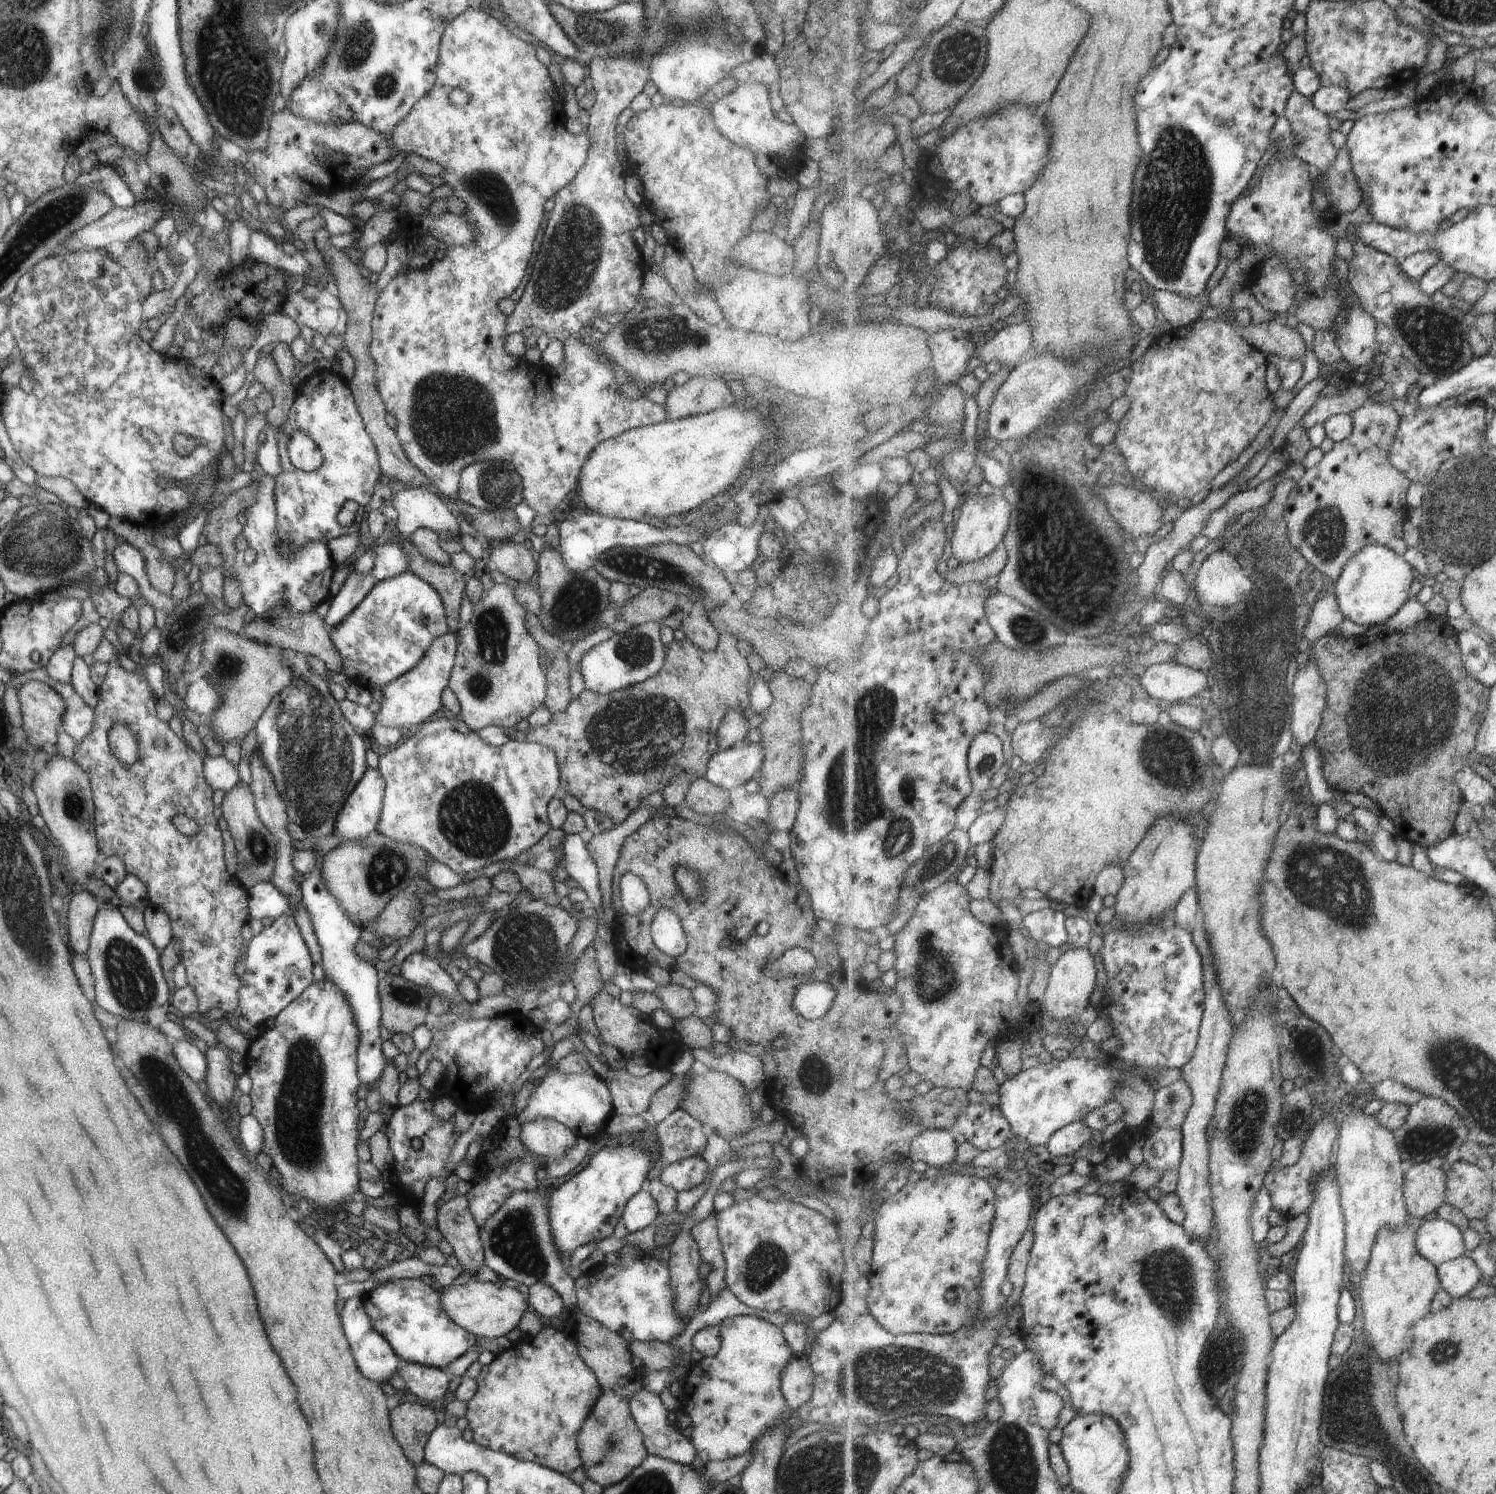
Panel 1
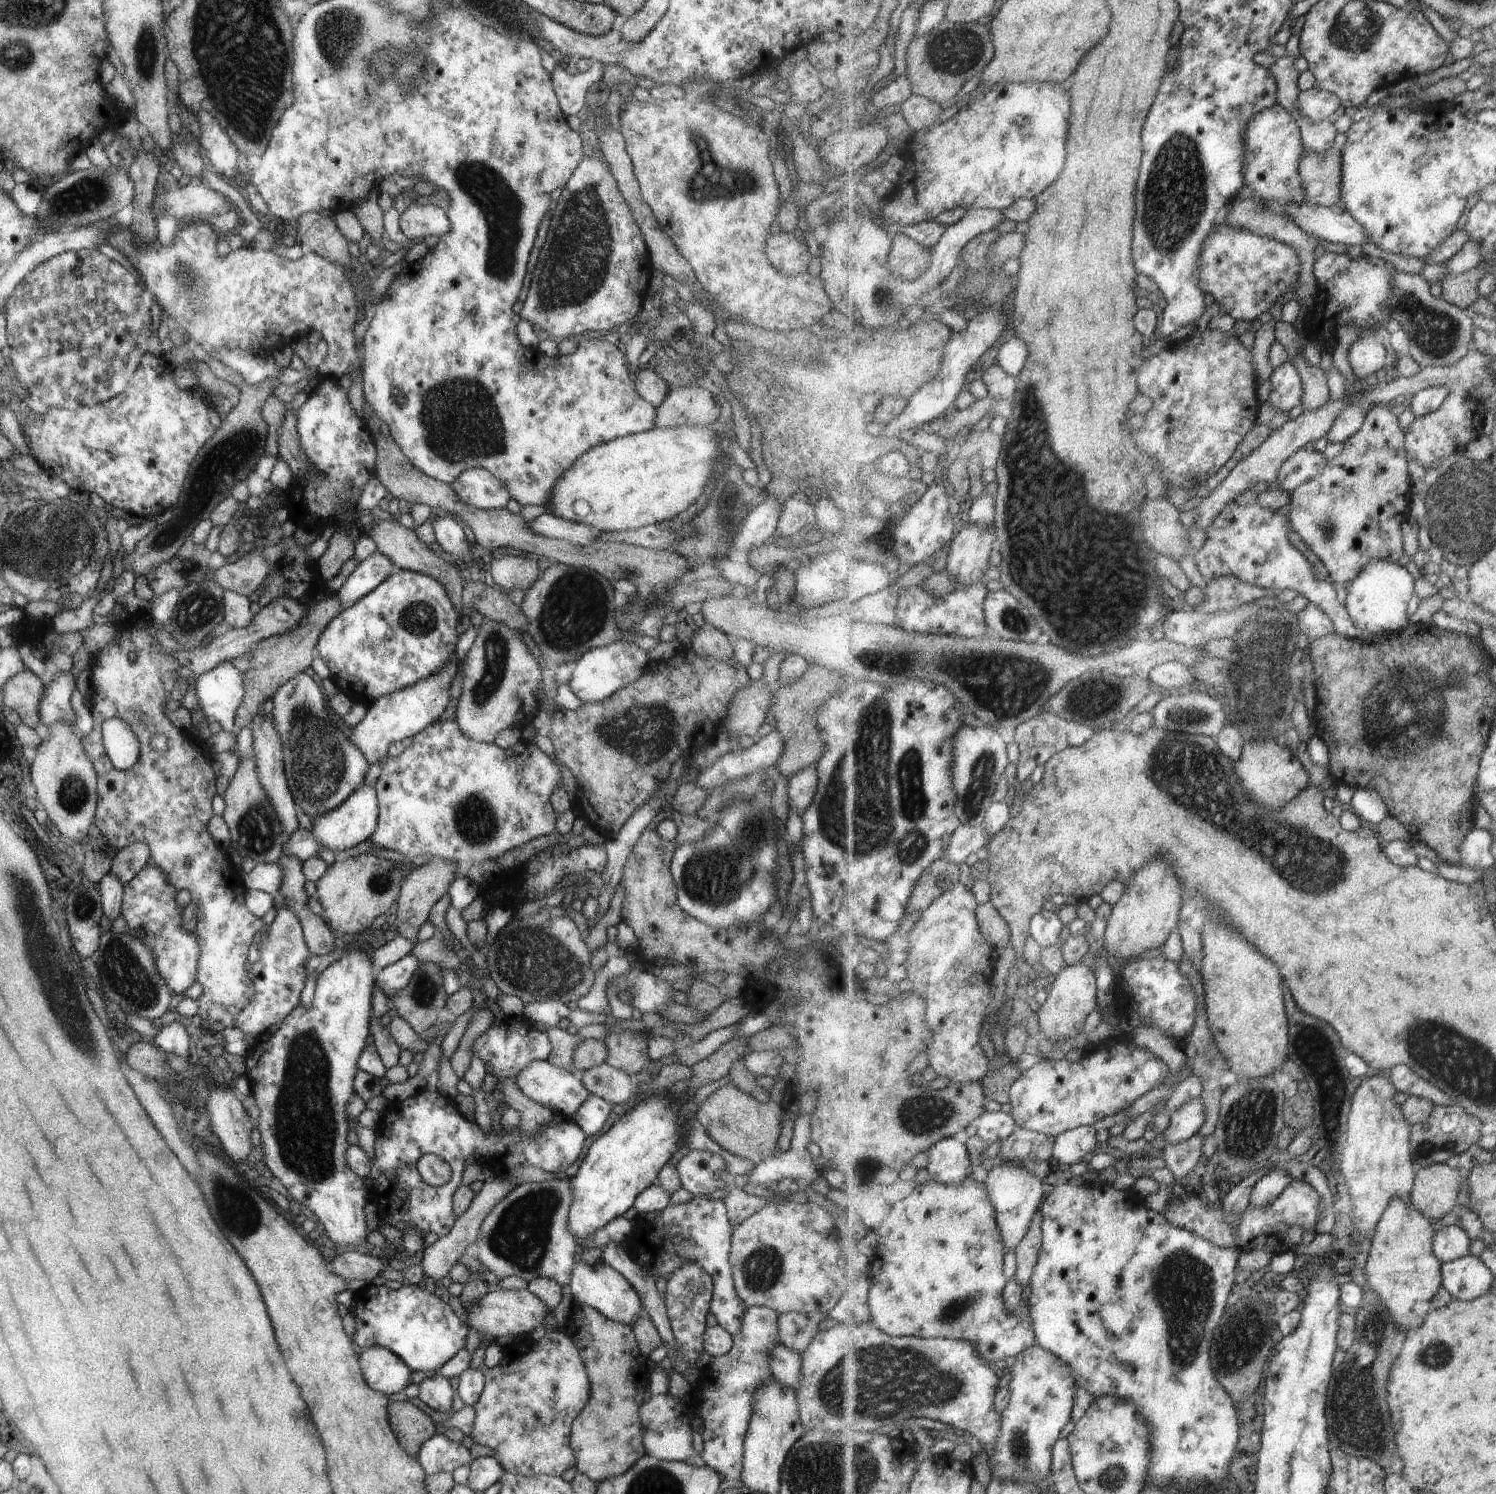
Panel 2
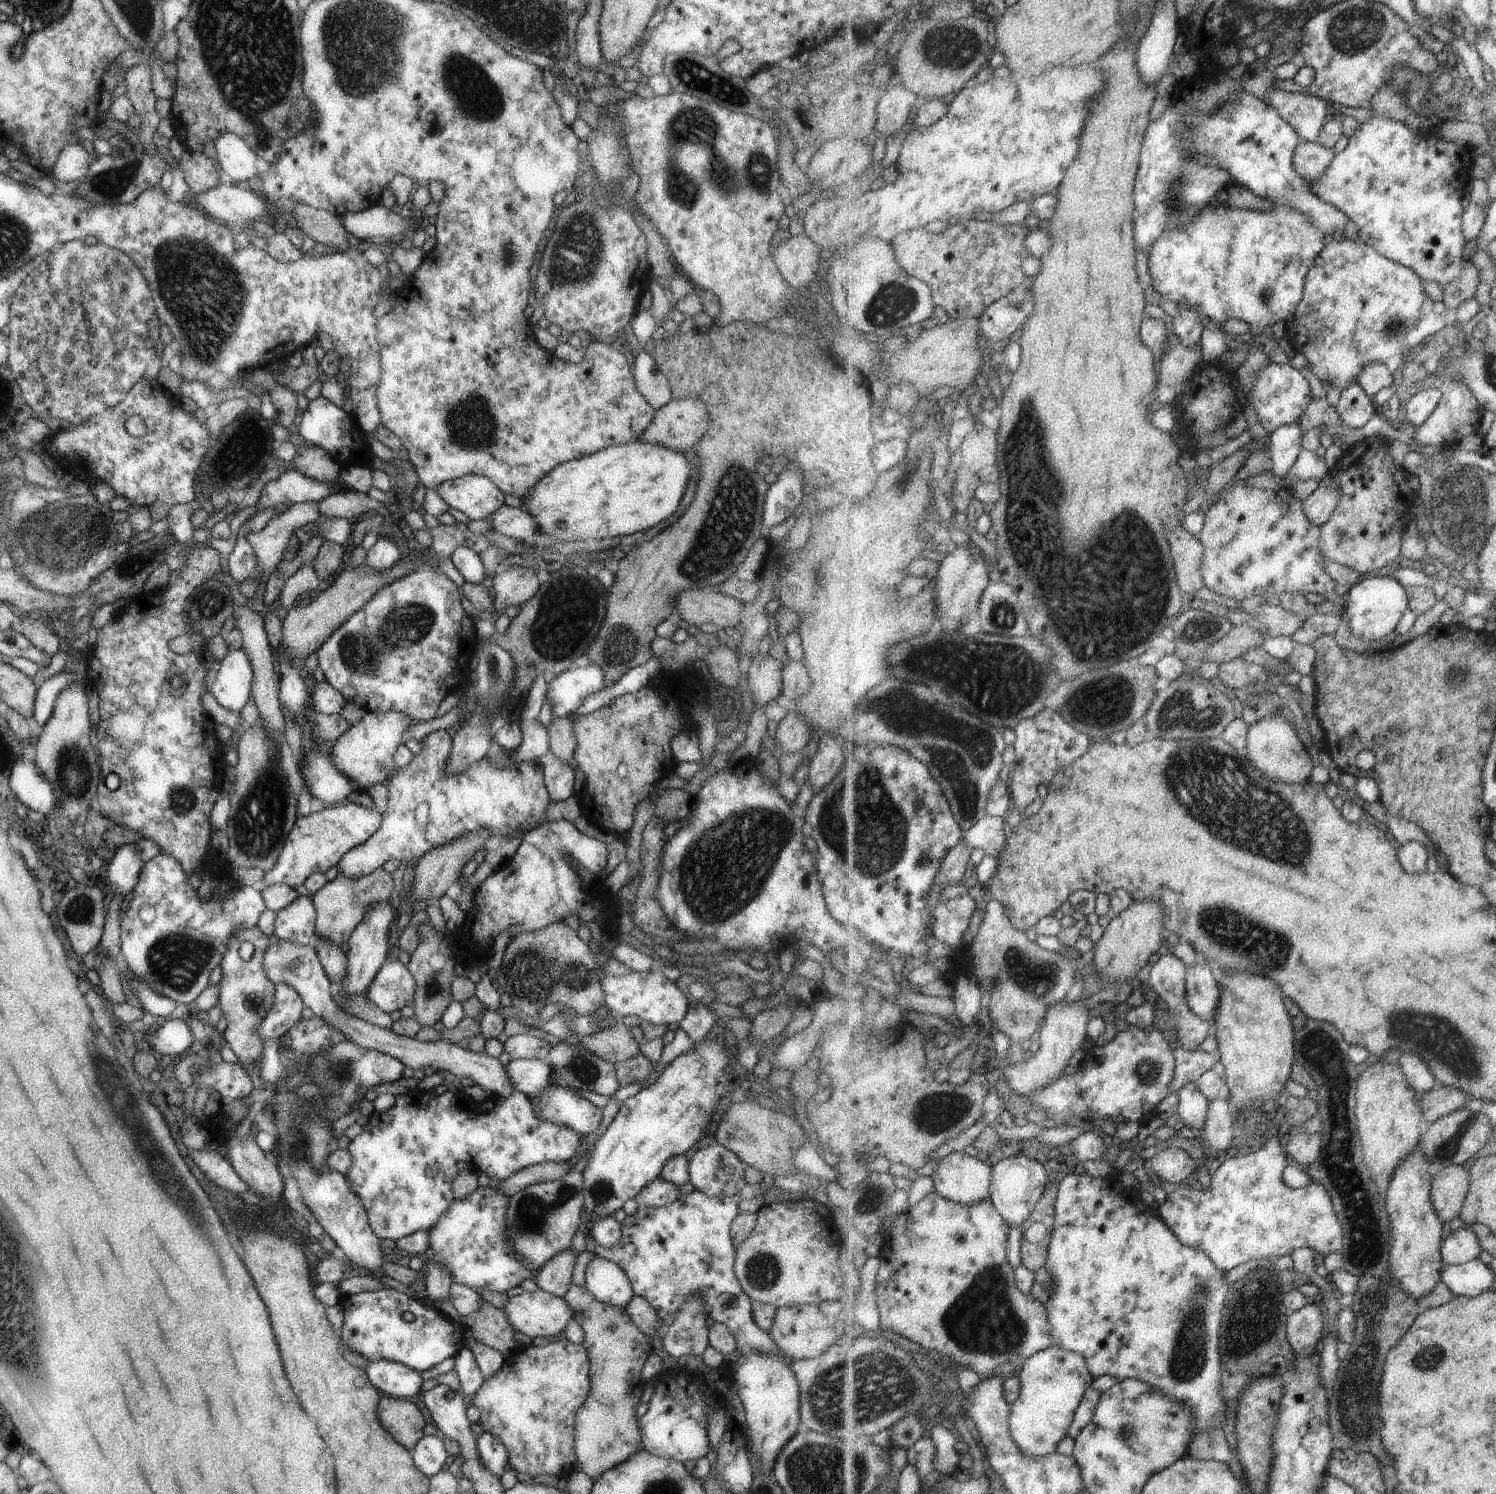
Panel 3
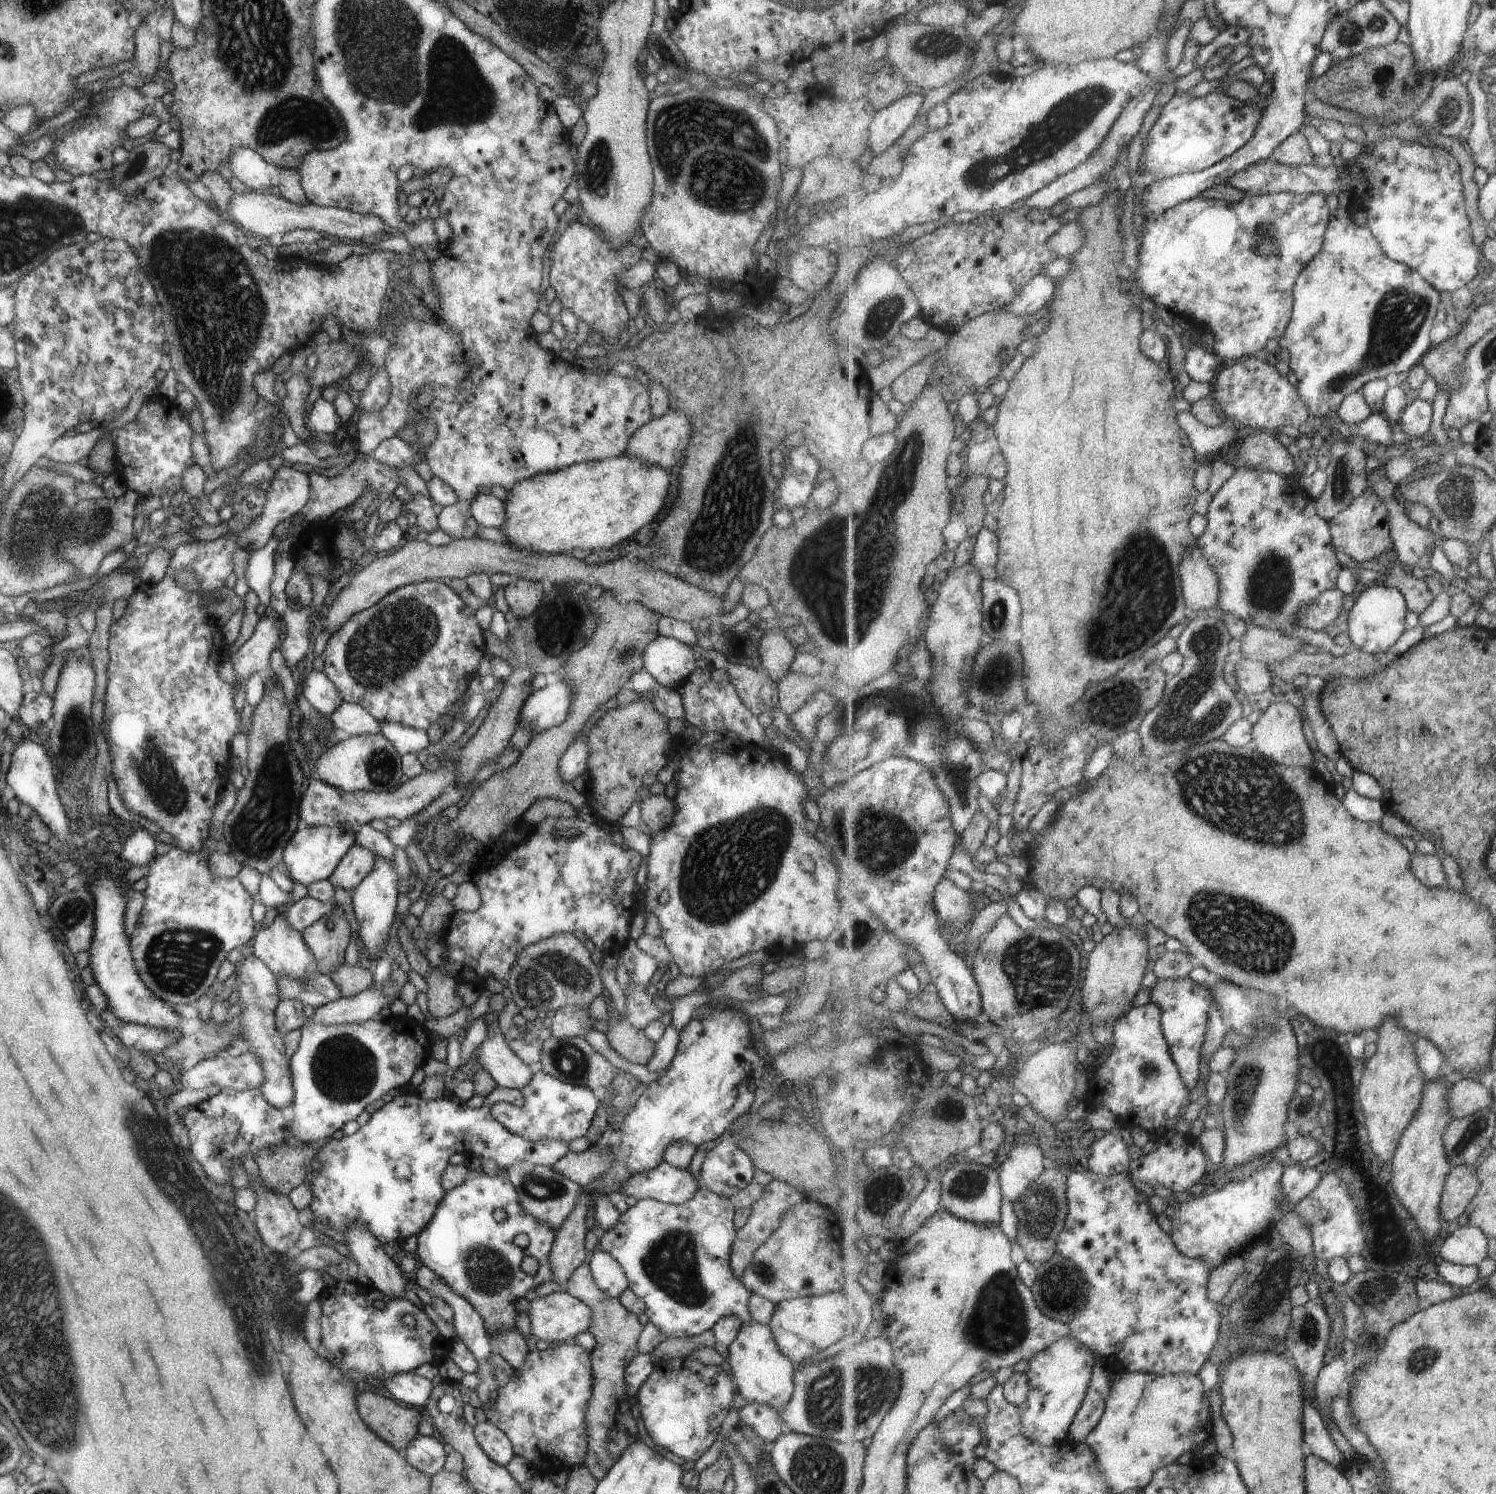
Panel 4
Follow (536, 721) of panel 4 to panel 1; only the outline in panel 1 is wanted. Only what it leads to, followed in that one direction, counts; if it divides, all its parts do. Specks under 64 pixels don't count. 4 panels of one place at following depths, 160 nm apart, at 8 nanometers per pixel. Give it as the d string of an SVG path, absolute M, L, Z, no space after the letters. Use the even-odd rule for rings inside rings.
M647 621L622 633L613 633L607 640L588 649L579 662L583 686L598 695L609 694L643 682L662 667L664 646L660 641L661 622Z

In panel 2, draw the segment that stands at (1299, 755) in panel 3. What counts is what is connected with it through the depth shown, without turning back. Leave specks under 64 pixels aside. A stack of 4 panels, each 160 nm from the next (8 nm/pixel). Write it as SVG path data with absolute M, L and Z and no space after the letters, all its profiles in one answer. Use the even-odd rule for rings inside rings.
M1276 740L1247 742L1242 754L1241 760L1235 764L1237 772L1243 778L1245 788L1263 806L1281 810L1308 787L1309 773L1306 765L1295 755L1293 747L1276 743Z

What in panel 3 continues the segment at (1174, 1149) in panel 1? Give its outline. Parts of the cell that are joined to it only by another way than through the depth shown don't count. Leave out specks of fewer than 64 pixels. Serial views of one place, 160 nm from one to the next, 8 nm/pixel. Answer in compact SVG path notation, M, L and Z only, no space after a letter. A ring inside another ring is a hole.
M1195 1081L1188 1082L1178 1092L1178 1115L1188 1128L1204 1128L1210 1100L1199 1090Z

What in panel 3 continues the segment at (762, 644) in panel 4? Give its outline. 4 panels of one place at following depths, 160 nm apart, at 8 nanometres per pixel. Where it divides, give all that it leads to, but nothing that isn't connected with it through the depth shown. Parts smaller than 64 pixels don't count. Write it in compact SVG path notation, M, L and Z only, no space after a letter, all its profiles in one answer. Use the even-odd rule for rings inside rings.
M757 654L750 661L745 676L756 707L764 705L780 694L783 665L784 663L769 654Z

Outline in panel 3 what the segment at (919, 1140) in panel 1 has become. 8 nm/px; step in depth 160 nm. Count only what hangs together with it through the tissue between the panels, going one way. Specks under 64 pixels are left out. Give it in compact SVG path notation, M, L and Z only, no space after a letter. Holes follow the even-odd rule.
M964 1151L947 1154L931 1174L935 1192L964 1205L991 1200L992 1168Z

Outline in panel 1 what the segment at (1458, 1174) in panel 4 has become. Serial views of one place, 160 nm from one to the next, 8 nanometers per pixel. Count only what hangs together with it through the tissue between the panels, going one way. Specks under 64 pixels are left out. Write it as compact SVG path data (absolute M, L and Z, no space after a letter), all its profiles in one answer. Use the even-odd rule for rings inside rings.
M1439 1162L1407 1165L1404 1195L1410 1217L1422 1219L1446 1202L1448 1176Z

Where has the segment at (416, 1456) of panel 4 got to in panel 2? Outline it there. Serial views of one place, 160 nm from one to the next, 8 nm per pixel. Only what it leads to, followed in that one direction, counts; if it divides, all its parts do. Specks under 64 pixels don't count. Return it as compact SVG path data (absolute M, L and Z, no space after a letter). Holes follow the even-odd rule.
M431 1435L416 1452L417 1460L427 1475L443 1471L451 1473L463 1464L469 1464L473 1459L469 1450L461 1443L454 1443L443 1435Z

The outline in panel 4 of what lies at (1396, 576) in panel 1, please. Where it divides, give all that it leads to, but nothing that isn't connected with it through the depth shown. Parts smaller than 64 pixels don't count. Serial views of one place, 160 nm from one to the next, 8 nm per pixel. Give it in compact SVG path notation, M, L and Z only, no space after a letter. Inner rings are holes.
M1376 583L1361 593L1353 609L1349 612L1348 634L1355 647L1370 654L1387 652L1405 633L1406 597L1394 587Z

